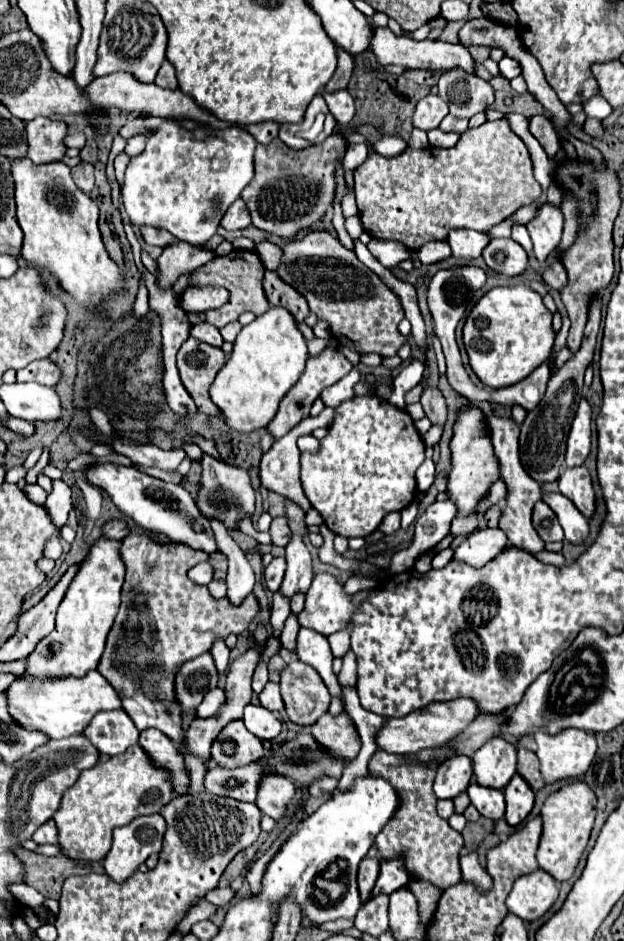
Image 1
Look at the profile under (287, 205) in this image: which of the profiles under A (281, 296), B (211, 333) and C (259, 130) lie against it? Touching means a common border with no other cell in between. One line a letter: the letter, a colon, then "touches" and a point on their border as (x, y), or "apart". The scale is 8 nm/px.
A: apart
B: apart
C: touches (268, 143)

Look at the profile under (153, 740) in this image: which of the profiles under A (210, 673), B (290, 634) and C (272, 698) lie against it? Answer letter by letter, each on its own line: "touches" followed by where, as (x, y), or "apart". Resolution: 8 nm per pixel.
A: apart
B: apart
C: apart

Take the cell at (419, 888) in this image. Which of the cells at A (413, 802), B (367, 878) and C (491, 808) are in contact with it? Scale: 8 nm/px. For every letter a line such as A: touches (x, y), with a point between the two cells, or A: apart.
A: touches (429, 881)
B: apart
C: apart

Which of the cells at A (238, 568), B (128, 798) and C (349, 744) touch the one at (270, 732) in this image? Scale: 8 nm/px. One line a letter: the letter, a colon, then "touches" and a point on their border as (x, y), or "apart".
A: apart
B: apart
C: apart

